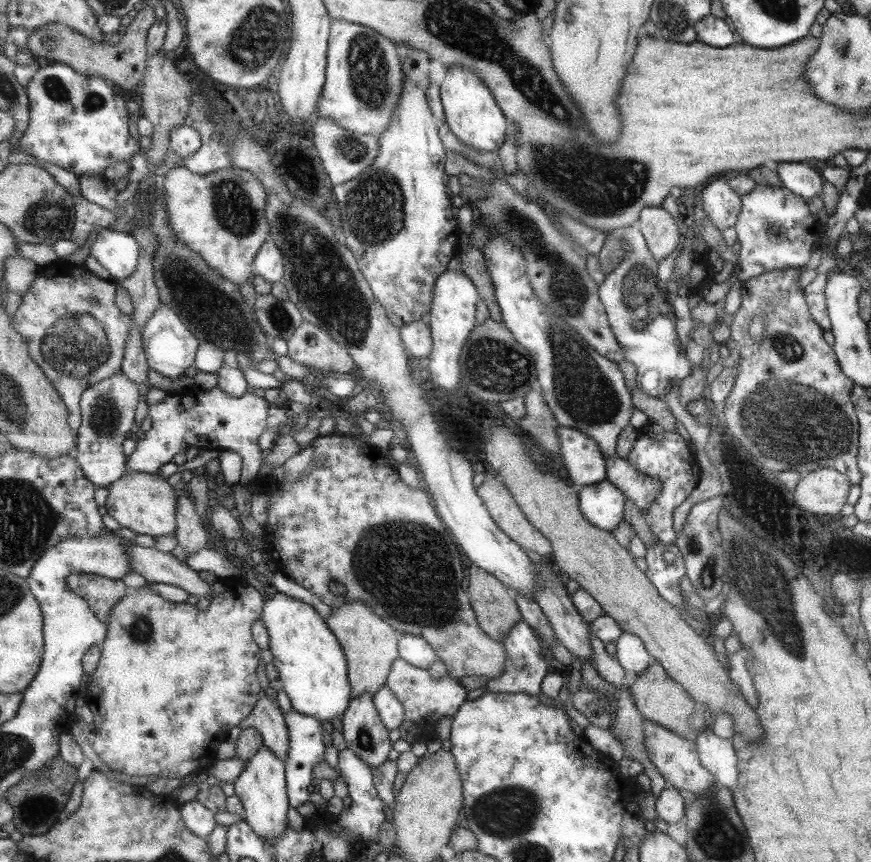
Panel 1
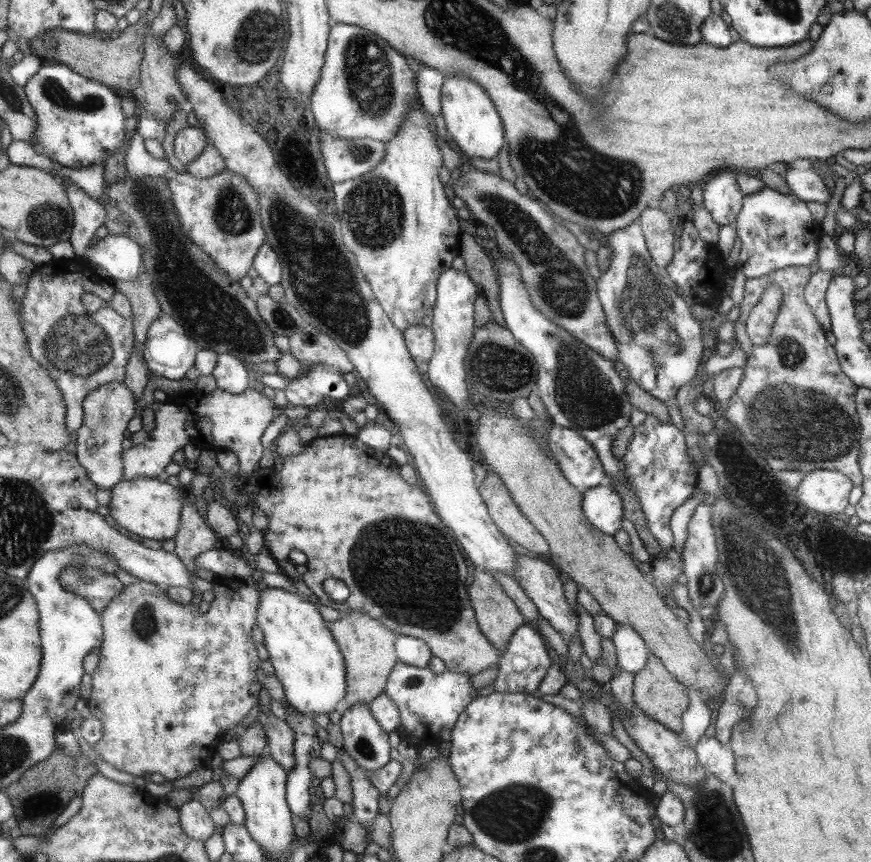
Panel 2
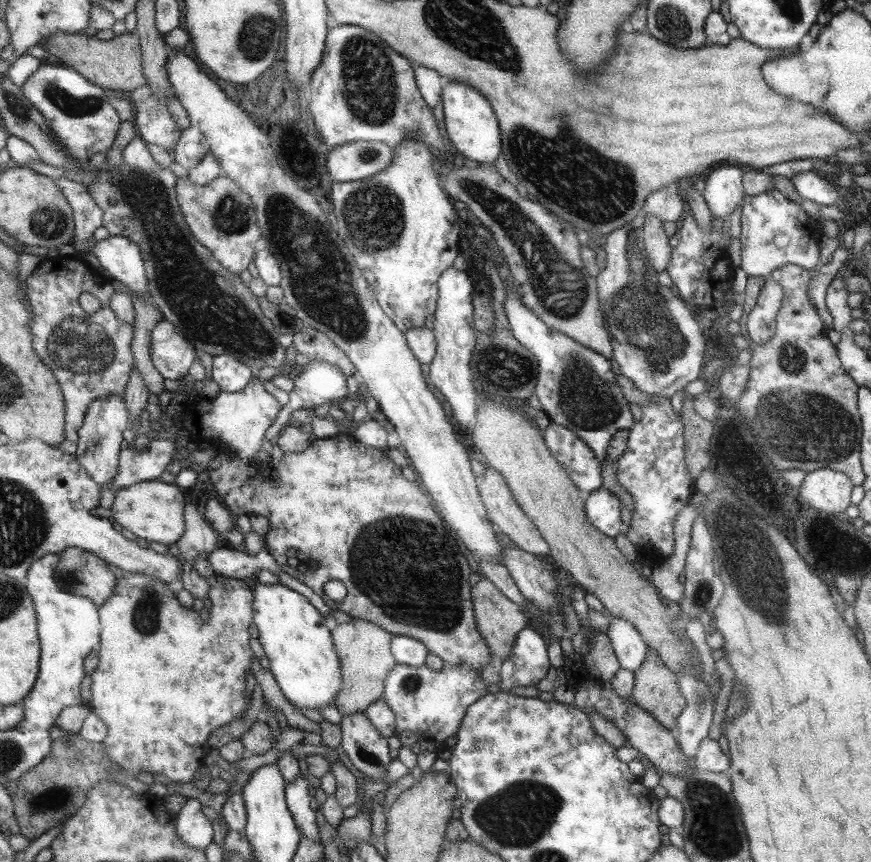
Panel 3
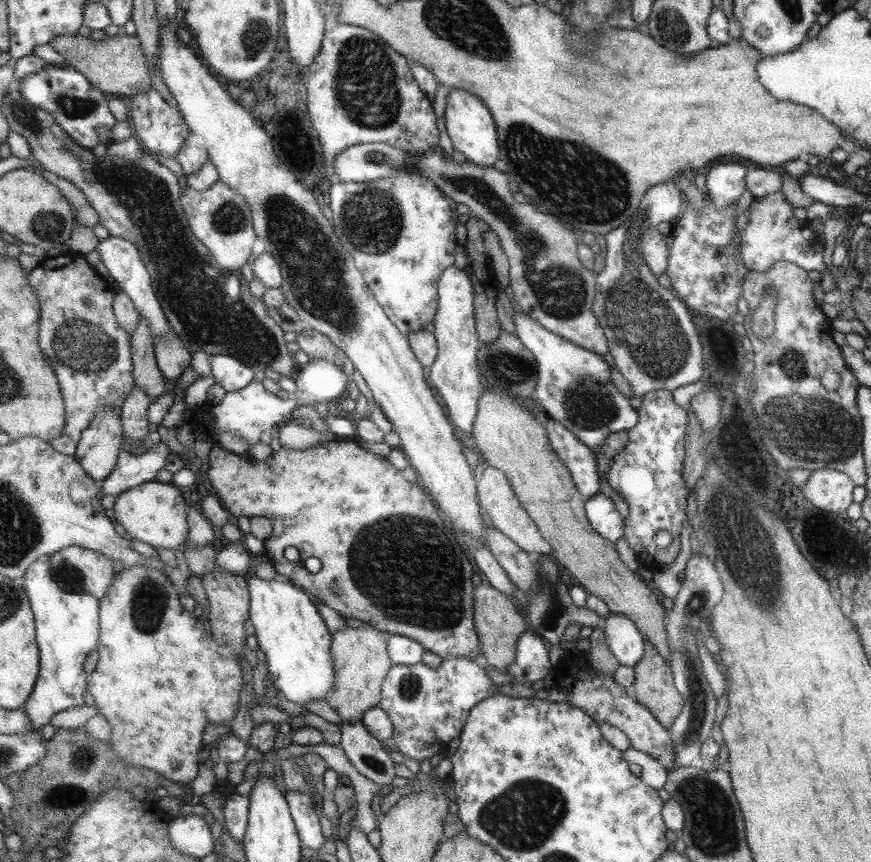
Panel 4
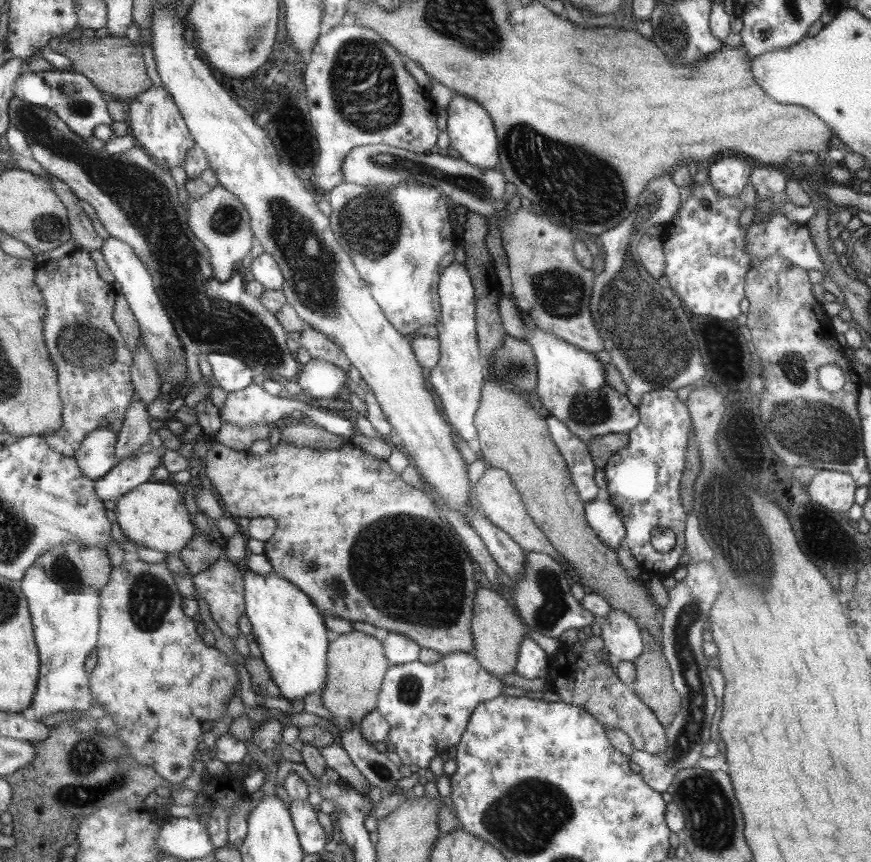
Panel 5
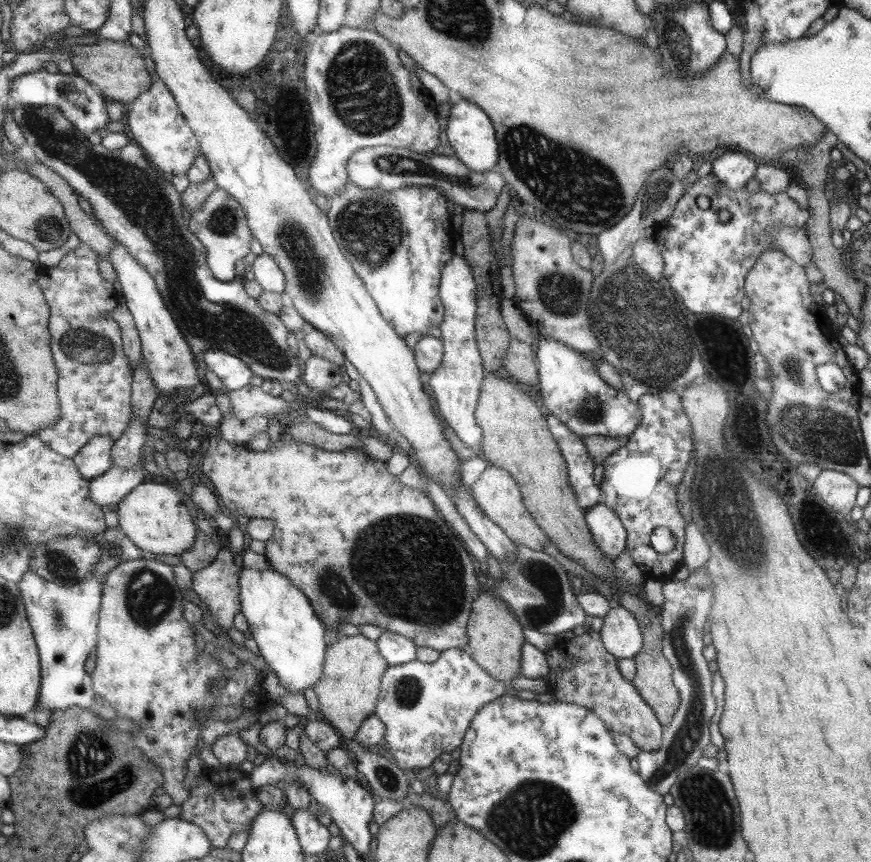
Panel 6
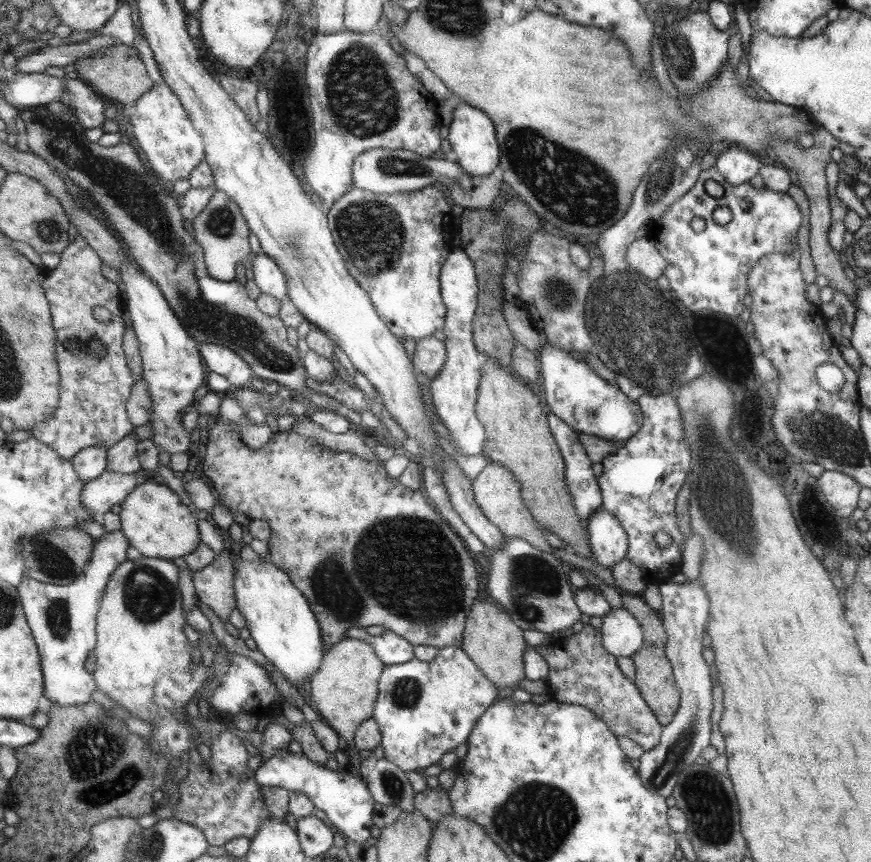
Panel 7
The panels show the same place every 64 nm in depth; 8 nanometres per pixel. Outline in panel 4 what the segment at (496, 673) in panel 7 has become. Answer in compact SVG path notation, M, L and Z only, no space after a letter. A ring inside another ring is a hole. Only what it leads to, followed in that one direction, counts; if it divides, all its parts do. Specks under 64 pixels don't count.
M477 583L474 593L474 616L475 633L478 636L480 649L480 662L483 666L504 673L514 662L517 643L523 632L525 624L523 618L515 612L515 606L505 598L504 594L499 594L498 590L493 590L489 584Z

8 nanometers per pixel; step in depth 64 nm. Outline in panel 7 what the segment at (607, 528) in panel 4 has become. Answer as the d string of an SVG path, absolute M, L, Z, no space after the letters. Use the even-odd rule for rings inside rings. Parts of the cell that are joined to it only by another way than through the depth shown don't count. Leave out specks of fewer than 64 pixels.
M605 509L593 512L587 518L585 528L591 558L597 564L610 569L613 564L623 560L629 550L626 530L613 514Z

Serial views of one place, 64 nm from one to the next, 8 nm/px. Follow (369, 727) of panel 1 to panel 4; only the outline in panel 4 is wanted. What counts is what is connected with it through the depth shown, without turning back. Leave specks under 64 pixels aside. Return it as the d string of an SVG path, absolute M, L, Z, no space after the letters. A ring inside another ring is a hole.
M361 720L343 722L340 725L341 747L349 763L361 776L368 778L377 786L387 786L395 778L393 762L389 754L365 728Z

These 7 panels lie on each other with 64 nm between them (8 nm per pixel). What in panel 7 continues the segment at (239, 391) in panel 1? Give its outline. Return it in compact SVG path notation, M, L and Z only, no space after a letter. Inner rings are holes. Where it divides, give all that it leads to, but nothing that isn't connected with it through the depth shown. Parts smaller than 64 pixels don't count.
M201 343L198 353L203 358L209 371L224 376L231 386L239 388L248 385L253 374L246 361L239 358L237 353L223 345Z

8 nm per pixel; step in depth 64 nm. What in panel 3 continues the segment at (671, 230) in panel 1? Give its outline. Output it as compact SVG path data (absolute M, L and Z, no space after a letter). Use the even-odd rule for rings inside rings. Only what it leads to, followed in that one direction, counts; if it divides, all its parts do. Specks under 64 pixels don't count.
M645 214L643 218L643 247L646 249L647 259L657 272L666 268L672 250L668 237L662 230L663 222L653 214Z

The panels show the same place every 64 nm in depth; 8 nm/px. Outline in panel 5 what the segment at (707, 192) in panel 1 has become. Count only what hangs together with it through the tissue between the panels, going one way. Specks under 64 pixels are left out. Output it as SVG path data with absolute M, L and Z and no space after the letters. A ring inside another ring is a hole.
M737 156L722 158L707 167L707 180L714 186L717 195L739 196L750 181L753 166L750 161Z

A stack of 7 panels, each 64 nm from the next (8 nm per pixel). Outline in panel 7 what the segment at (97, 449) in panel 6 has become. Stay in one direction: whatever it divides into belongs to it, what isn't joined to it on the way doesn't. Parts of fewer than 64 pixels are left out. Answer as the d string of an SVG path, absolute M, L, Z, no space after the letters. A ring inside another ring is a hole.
M103 444L83 448L77 456L72 458L72 462L80 480L85 483L91 482L91 480L99 478L108 469L109 448Z

